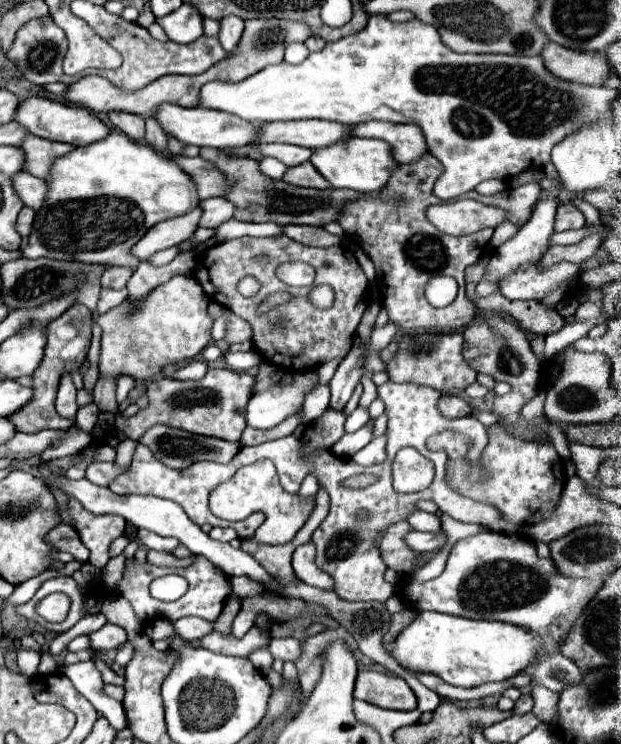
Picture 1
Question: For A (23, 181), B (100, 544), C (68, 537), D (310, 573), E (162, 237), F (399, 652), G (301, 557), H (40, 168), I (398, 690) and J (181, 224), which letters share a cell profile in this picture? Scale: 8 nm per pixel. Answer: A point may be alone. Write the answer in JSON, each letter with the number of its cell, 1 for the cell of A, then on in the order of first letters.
{"A":1,"B":2,"C":3,"D":4,"E":5,"F":6,"G":4,"H":7,"I":8,"J":5}

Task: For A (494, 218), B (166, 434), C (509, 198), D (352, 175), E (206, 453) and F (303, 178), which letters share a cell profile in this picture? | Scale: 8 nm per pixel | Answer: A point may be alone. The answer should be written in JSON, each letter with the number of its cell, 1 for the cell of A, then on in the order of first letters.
{"A":1,"B":2,"C":3,"D":4,"E":2,"F":5}

